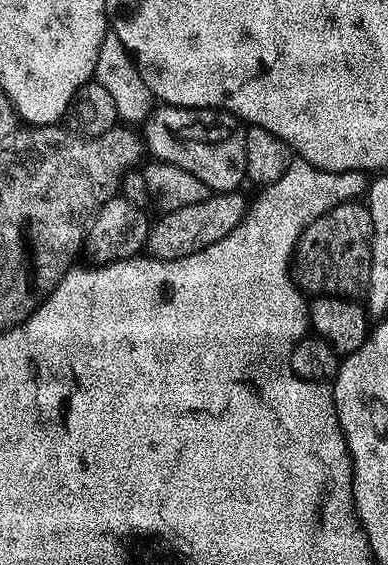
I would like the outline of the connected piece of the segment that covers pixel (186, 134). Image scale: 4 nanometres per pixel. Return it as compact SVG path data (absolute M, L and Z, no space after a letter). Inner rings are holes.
M163 104L156 107L147 117L141 128L141 136L145 148L151 152L156 161L181 166L181 170L189 170L193 178L201 178L212 193L233 192L240 187L239 183L247 180L247 163L245 162L245 142L247 133L239 117L230 112L214 108L182 108L176 104Z

